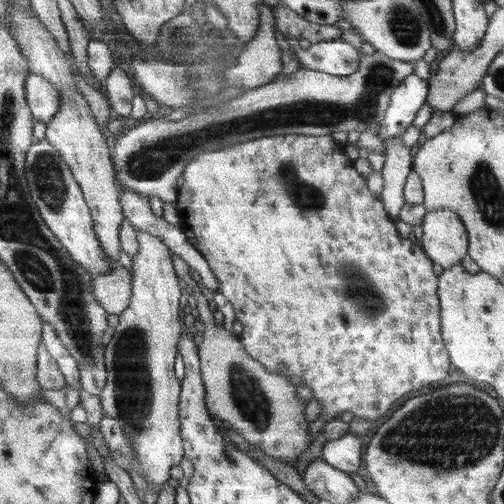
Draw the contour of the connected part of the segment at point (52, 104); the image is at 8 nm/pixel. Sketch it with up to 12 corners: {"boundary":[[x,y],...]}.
{"boundary":[[29,74],[25,90],[35,120],[46,125],[62,108],[47,78]]}

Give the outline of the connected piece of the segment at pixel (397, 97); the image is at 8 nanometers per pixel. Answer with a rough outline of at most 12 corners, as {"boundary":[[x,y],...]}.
{"boundary":[[409,74],[390,92],[375,134],[400,137],[426,102],[428,84]]}

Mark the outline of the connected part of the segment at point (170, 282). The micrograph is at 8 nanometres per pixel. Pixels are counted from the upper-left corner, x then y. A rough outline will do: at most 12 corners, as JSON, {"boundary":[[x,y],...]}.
{"boundary":[[138,231],[103,412],[151,488],[186,458],[172,250]]}

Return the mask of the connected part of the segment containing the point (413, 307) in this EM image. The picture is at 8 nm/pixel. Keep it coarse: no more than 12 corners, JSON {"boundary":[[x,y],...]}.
{"boundary":[[331,135],[175,208],[247,354],[372,423],[445,378],[437,276]]}

